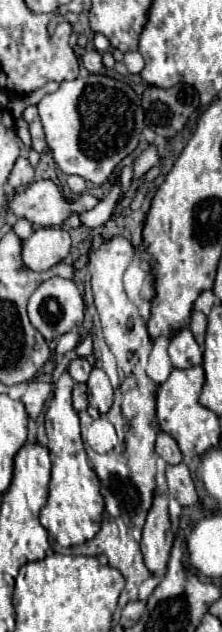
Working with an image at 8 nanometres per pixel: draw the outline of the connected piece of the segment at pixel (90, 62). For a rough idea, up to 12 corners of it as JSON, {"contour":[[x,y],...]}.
{"contour":[[96,50],[82,54],[82,64],[88,72],[102,70],[102,54]]}

